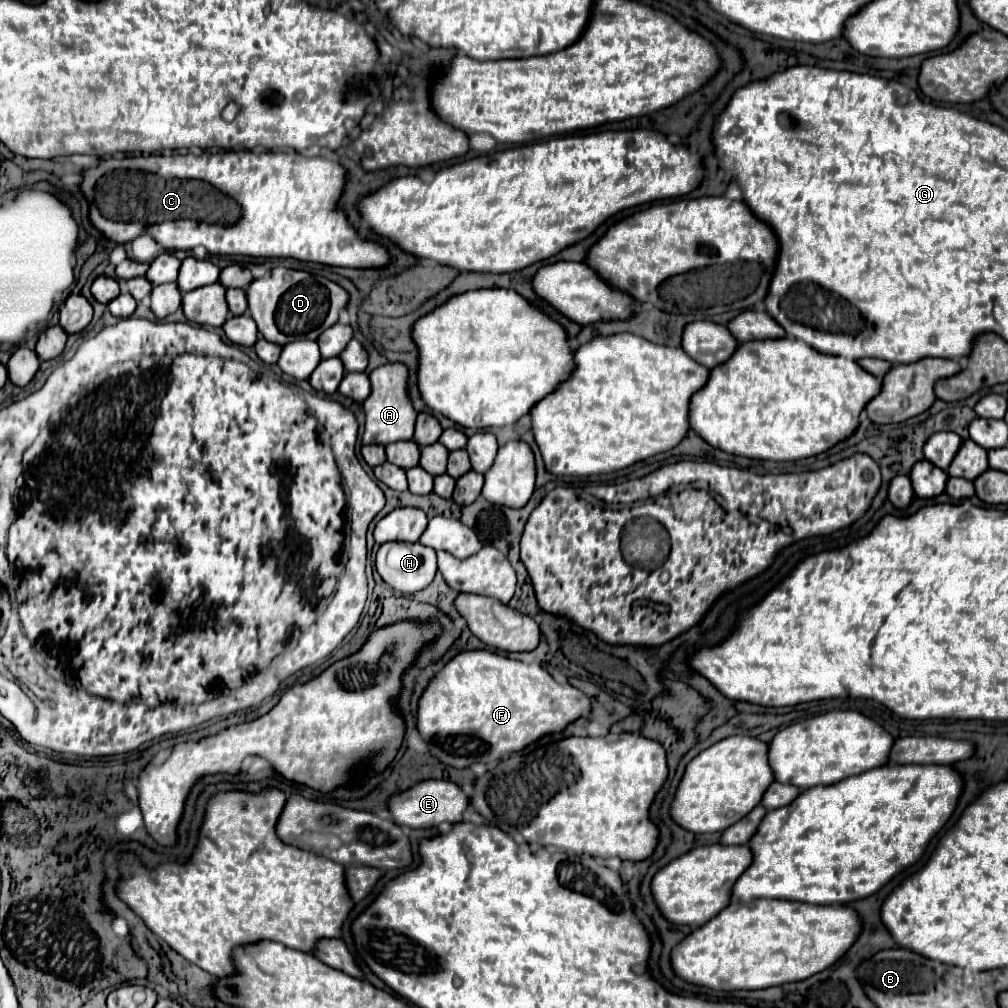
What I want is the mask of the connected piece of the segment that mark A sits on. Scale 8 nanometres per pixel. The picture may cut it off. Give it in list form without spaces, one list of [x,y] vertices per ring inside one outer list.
[[[389,362],[385,366],[375,368],[371,374],[371,396],[363,402],[365,410],[365,434],[363,444],[391,444],[399,440],[411,440],[415,432],[417,410],[409,398],[409,368],[401,362]]]

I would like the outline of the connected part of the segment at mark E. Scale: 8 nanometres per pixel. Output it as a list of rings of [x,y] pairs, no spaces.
[[[445,780],[419,782],[415,788],[393,796],[389,804],[393,820],[399,826],[411,826],[411,828],[437,828],[441,822],[459,824],[463,822],[463,814],[467,808],[469,808],[469,796],[455,782],[445,782]]]

